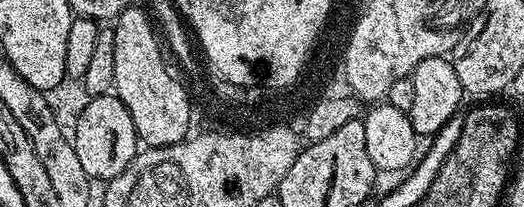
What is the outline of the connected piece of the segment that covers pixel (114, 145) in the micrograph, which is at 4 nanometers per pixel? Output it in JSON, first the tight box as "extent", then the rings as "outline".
{"extent":[74,93,138,181],"outline":[[[115,93],[93,95],[89,98],[82,118],[78,121],[74,142],[78,161],[92,181],[107,181],[118,177],[118,173],[122,173],[122,169],[126,169],[126,165],[130,165],[130,161],[138,153],[134,121],[124,102]]]}

